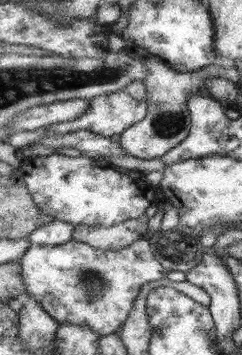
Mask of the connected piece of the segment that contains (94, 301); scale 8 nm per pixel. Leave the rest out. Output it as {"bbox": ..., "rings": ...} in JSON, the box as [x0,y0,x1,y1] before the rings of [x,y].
{"bbox":[22,237,168,336],"rings":[[[149,237],[134,241],[120,250],[104,251],[76,239],[62,245],[32,244],[26,255],[22,257],[22,276],[26,282],[26,292],[40,302],[40,306],[61,324],[86,324],[100,332],[103,336],[116,334],[124,325],[130,312],[134,309],[134,301],[140,293],[141,285],[152,283],[168,277],[168,272],[161,260],[157,258]]]}

